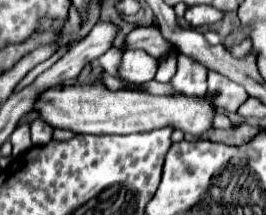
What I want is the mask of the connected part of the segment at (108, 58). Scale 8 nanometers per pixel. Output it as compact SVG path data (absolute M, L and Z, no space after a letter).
M110 49L110 51L106 51L106 53L98 59L98 63L102 65L104 71L108 71L108 73L114 75L114 77L118 77L118 75L116 75L116 67L118 67L120 57L122 57L122 53L114 53L114 51Z

